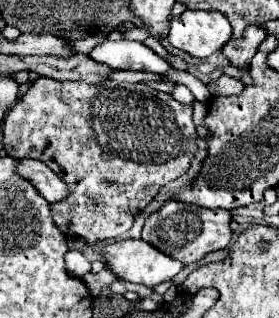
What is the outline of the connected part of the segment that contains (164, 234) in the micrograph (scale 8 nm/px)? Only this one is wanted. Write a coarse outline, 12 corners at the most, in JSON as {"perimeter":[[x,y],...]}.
{"perimeter":[[167,202],[143,240],[195,264],[231,242],[229,210]]}

